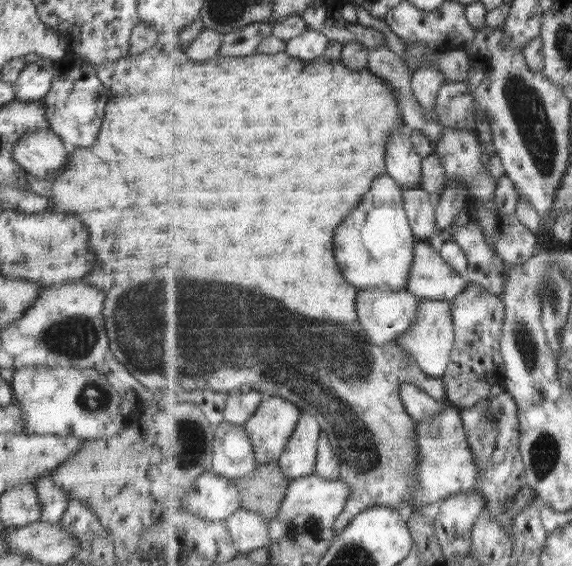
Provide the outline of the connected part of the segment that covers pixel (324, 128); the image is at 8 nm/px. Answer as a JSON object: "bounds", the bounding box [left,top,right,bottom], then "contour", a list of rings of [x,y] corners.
{"bounds":[25,33,450,533],"contour":[[[159,33],[153,46],[143,47],[140,53],[130,54],[119,61],[120,69],[112,69],[106,77],[108,81],[104,81],[108,83],[108,101],[102,131],[94,147],[70,148],[67,166],[56,177],[36,179],[31,173],[25,177],[28,191],[49,199],[48,209],[65,214],[74,213],[88,227],[90,247],[98,257],[98,269],[94,269],[86,281],[106,293],[103,314],[111,345],[109,355],[159,397],[167,397],[166,391],[170,391],[171,396],[179,386],[178,383],[189,390],[213,389],[230,394],[260,390],[271,396],[291,399],[303,407],[303,411],[313,413],[330,434],[341,457],[342,478],[352,486],[351,501],[337,523],[339,533],[371,507],[389,505],[396,508],[411,507],[413,511],[421,509],[412,497],[414,487],[419,485],[423,462],[419,420],[408,411],[403,398],[403,385],[407,381],[415,383],[439,400],[448,400],[450,389],[443,377],[430,375],[416,359],[410,357],[406,359],[406,365],[398,365],[400,357],[396,353],[400,349],[386,349],[386,345],[376,345],[370,339],[360,315],[360,288],[346,279],[339,257],[336,257],[336,230],[360,208],[363,199],[375,186],[375,181],[389,173],[388,154],[392,131],[405,127],[405,124],[408,126],[395,87],[371,67],[357,70],[344,62],[344,59],[332,63],[326,56],[311,62],[283,51],[249,56],[220,55],[208,61],[198,61],[187,52],[180,33]]]}

